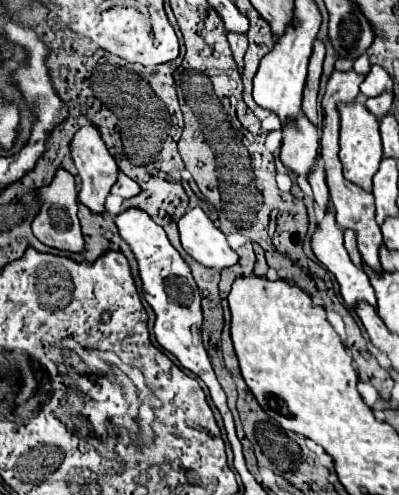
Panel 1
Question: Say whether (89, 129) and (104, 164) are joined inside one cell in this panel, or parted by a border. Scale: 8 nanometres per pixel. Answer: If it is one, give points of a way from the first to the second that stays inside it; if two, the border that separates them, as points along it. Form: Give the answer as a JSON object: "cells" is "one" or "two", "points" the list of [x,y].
{"cells":"one","points":[[97,147]]}

